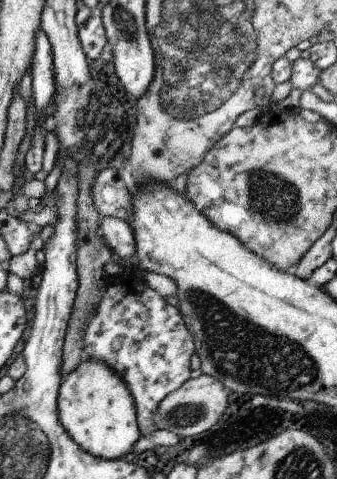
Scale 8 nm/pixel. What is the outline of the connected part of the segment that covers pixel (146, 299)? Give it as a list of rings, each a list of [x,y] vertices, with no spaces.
[[[123,272],[121,275],[107,279],[105,292],[92,312],[90,321],[86,324],[83,335],[85,358],[90,361],[101,361],[117,371],[126,381],[127,388],[133,393],[138,410],[138,424],[143,434],[157,430],[154,414],[159,403],[166,396],[177,390],[190,378],[189,364],[195,350],[193,335],[184,323],[177,306],[165,302],[158,292],[155,292],[142,277]]]

